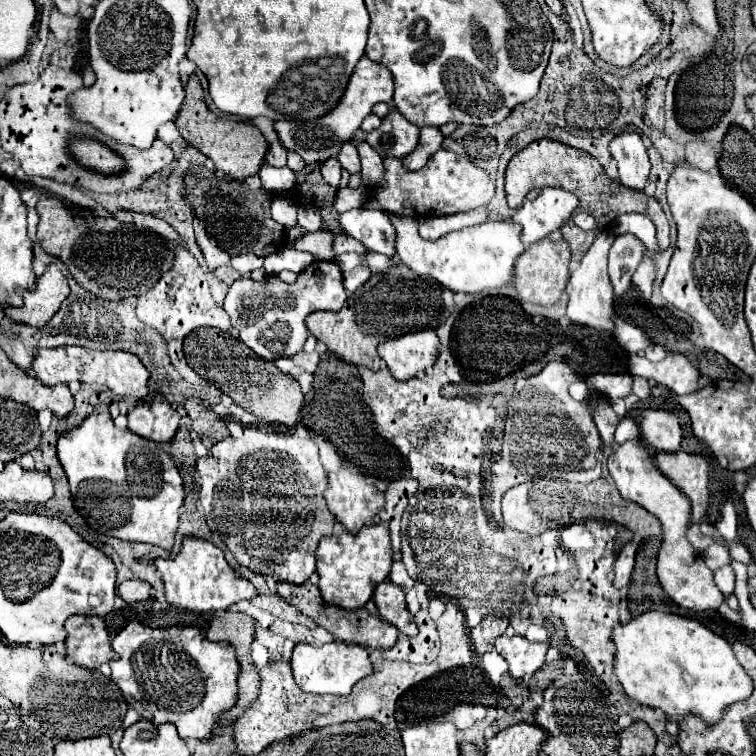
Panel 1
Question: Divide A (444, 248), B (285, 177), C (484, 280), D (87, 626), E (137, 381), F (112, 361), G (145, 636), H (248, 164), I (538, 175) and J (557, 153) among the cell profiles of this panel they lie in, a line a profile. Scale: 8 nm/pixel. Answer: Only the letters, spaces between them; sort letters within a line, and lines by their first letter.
A C
B
D
E F
G
H
I J

